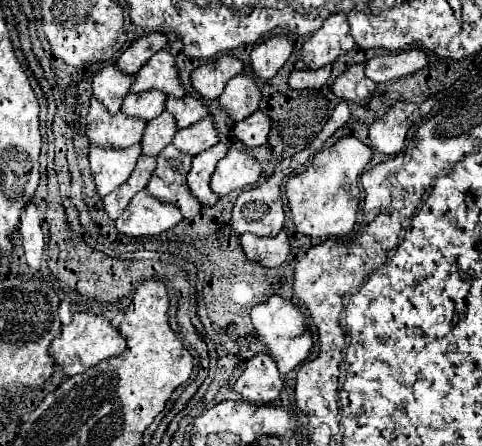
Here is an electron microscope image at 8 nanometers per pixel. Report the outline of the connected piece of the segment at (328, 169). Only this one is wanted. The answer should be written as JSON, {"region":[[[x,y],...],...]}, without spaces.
{"region":[[[343,136],[333,146],[317,152],[305,172],[289,178],[285,194],[295,230],[311,238],[349,234],[355,226],[355,214],[359,206],[359,176],[369,160],[369,146],[359,142],[355,136]]]}

